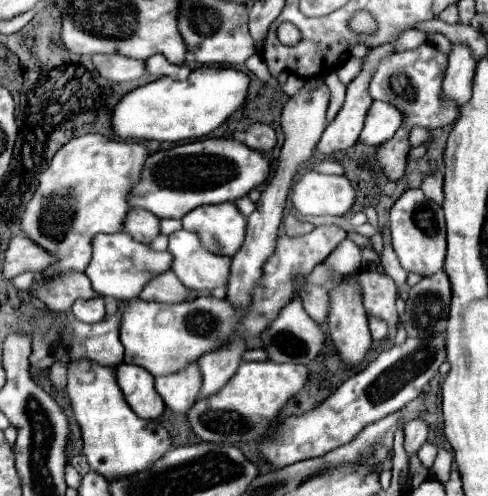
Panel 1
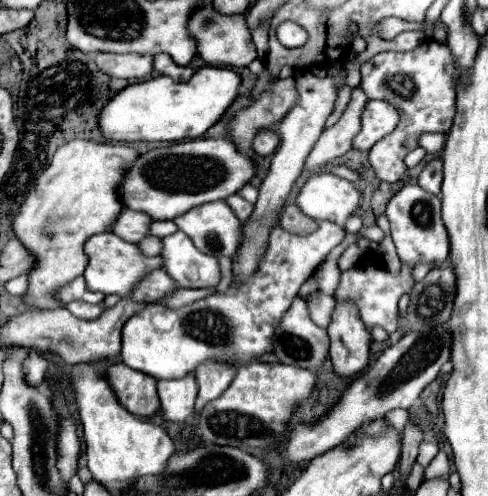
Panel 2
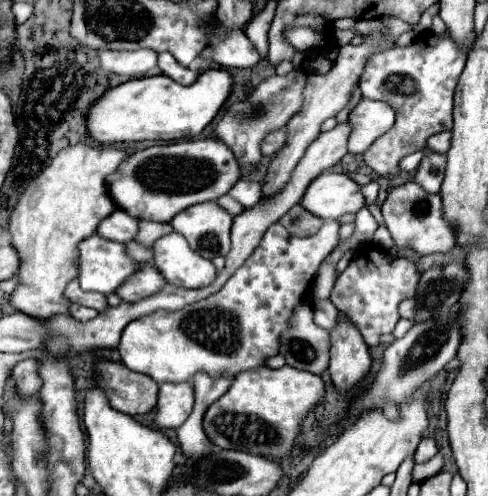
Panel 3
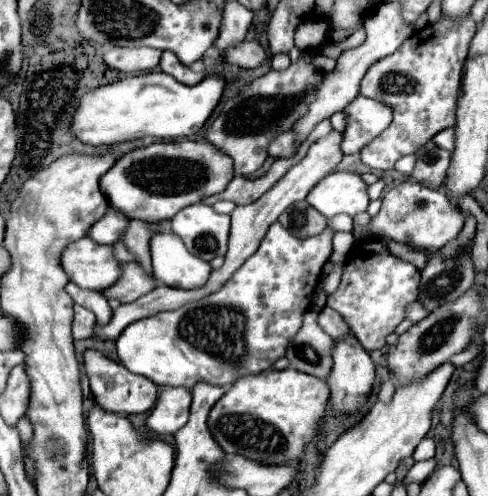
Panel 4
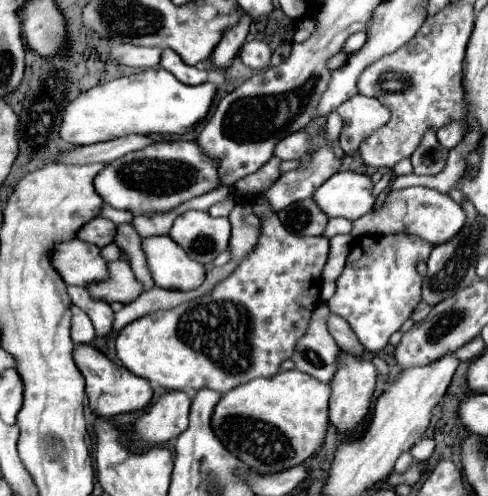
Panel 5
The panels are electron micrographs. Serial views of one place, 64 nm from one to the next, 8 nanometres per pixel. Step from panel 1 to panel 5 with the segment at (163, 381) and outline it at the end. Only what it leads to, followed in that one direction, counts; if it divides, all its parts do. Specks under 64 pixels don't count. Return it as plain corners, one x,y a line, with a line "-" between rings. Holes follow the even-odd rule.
166,392
148,406
146,414
134,422
134,440
138,448
164,444
184,432
188,428
190,402
186,392

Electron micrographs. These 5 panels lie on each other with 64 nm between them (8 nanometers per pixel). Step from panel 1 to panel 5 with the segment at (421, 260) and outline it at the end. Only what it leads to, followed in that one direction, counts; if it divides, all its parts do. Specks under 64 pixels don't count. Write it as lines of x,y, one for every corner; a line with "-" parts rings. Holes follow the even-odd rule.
412,186
402,190
390,190
380,210
352,222
354,224
352,236
358,238
364,234
402,234
404,232
404,234
420,236
432,246
438,246
454,238
464,226
464,222
466,222
466,214
462,206
456,204
448,194
442,194
438,190
424,188
424,186

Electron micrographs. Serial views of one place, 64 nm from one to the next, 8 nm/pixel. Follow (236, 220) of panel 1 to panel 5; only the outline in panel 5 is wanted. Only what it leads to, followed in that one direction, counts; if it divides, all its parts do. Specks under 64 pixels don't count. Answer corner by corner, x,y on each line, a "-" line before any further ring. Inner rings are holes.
186,210
184,214
176,216
170,236
196,262
208,264
228,248
230,222
228,218
214,218
208,212

